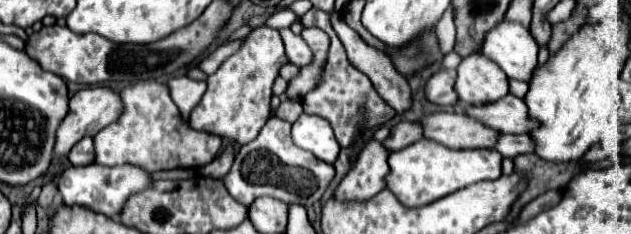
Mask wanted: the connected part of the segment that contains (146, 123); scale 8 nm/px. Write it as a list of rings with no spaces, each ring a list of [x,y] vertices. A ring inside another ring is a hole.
[[[141,80],[119,90],[123,102],[121,116],[95,134],[95,162],[101,166],[133,164],[147,172],[171,170],[171,168],[195,168],[209,164],[221,150],[221,138],[195,132],[181,120],[175,102],[169,96],[169,88],[157,80]]]

